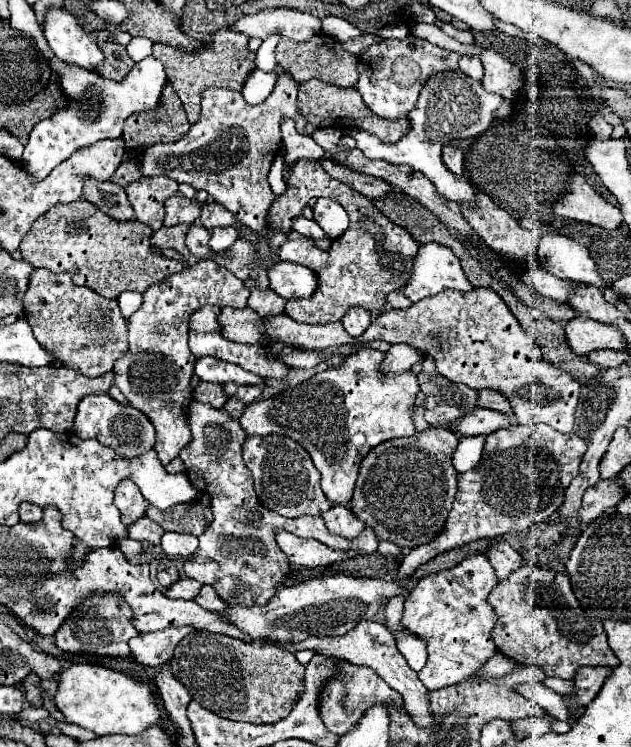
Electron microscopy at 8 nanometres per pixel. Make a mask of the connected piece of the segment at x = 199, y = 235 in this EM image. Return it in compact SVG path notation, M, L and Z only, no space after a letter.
M191 224L189 232L187 232L187 238L185 238L185 244L189 248L189 252L199 258L199 260L215 260L215 256L219 254L225 254L223 252L215 252L209 248L209 238L211 238L211 232L205 230L203 226L197 226L197 224Z

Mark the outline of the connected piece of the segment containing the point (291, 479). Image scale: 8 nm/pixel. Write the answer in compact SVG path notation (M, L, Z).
M275 434L247 438L243 444L243 462L253 474L259 502L269 510L285 518L297 518L297 516L321 516L325 510L331 508L329 500L325 498L319 486L321 476L311 456L305 452L301 444L293 442L291 438Z

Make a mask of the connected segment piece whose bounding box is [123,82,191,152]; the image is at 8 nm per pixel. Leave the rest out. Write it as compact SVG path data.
M167 82L161 98L161 110L129 116L123 126L123 140L127 152L131 152L155 142L173 142L187 134L189 128L191 124L185 116L181 100Z

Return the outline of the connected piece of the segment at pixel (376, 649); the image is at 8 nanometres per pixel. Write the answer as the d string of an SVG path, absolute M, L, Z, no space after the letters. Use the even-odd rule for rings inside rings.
M361 622L349 634L337 636L337 638L307 638L305 642L299 642L297 646L283 646L283 648L289 648L289 652L311 648L313 652L337 656L337 658L343 658L343 660L347 660L351 664L373 668L393 690L397 690L403 696L405 710L409 712L411 720L417 726L421 726L425 730L439 730L439 724L437 724L437 720L435 720L435 716L431 712L431 702L429 702L429 696L427 696L429 690L425 686L421 686L421 680L417 678L417 672L407 666L405 658L399 654L397 646L395 646L395 638L389 636L389 630L385 630L383 624Z

